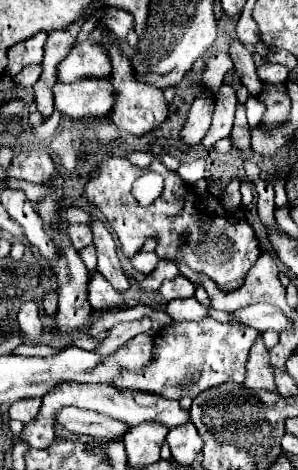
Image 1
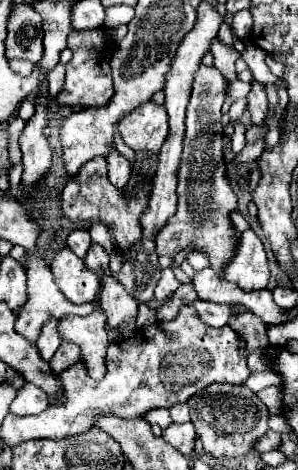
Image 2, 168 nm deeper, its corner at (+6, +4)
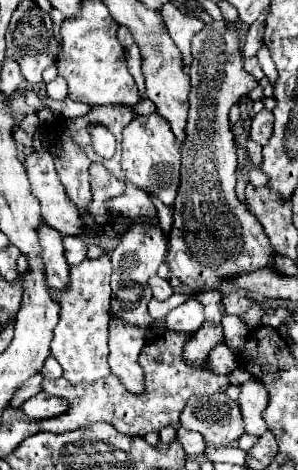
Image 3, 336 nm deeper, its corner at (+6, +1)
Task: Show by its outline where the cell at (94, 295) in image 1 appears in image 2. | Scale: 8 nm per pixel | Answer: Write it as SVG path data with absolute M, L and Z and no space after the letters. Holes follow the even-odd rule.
M62 247L54 253L52 273L64 297L74 305L84 305L94 299L98 277L94 277L94 271L90 271L84 261L76 257L68 247Z

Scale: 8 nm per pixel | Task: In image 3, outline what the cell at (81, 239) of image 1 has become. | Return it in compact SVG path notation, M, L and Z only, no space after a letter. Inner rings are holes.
M64 238L64 252L66 252L66 260L70 264L80 264L86 258L86 244L80 238Z

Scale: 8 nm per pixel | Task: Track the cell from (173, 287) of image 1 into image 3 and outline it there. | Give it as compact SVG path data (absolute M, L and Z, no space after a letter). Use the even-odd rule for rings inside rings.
M152 278L150 280L150 288L152 288L152 294L154 294L156 300L166 300L174 292L172 286L168 284L168 280L164 280L164 278Z

